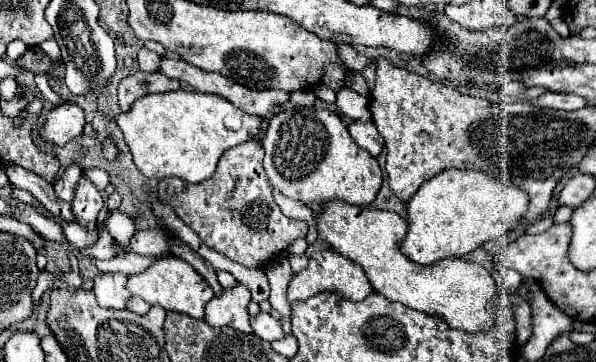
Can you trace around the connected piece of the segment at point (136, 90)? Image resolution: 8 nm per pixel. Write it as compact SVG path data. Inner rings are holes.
M136 71L120 81L118 103L120 103L120 109L126 113L132 109L132 103L136 99L148 93L164 93L164 91L176 91L176 89L180 89L180 81L168 79L164 73Z

